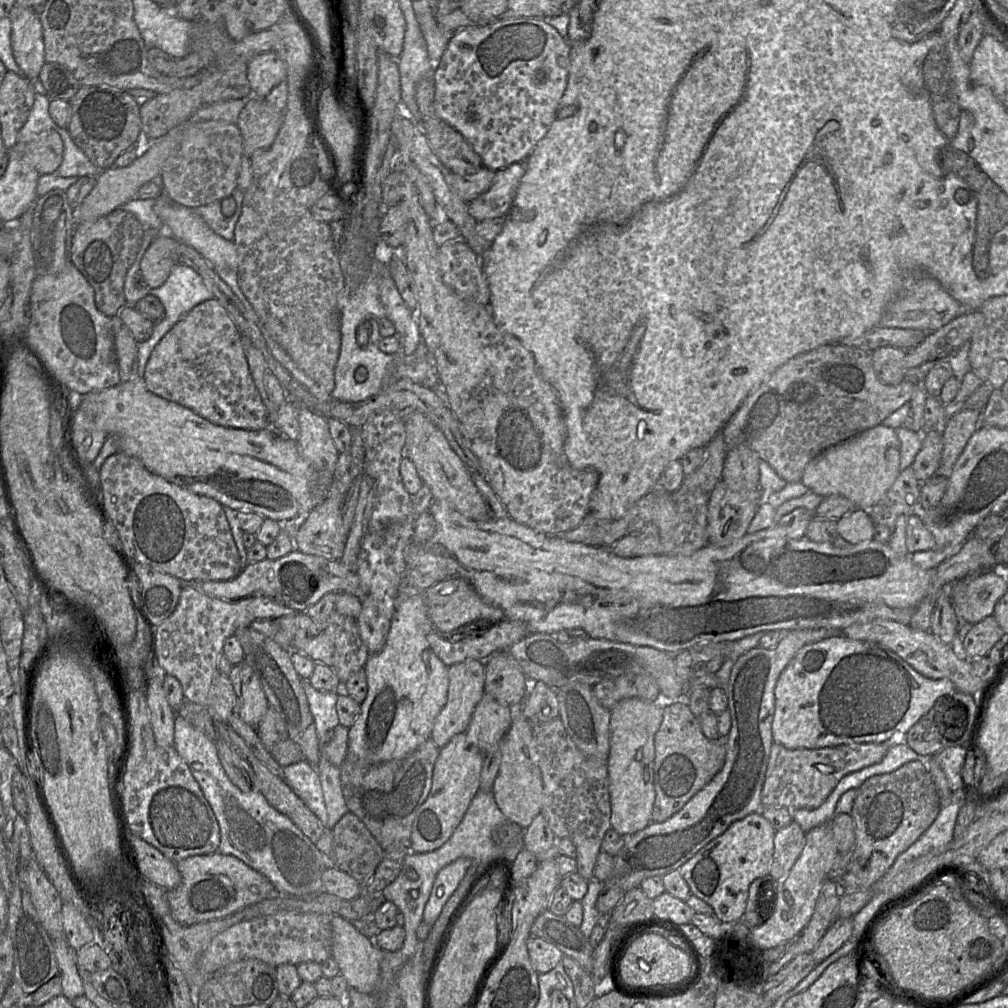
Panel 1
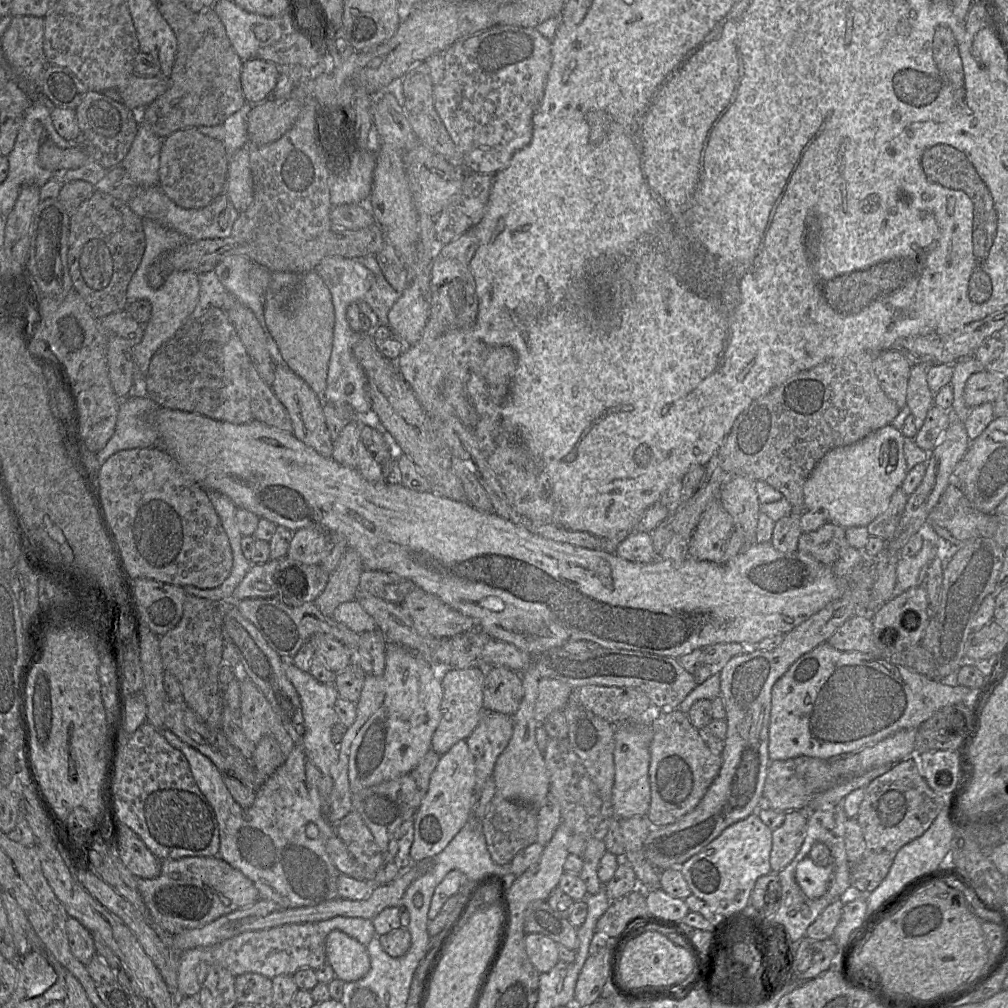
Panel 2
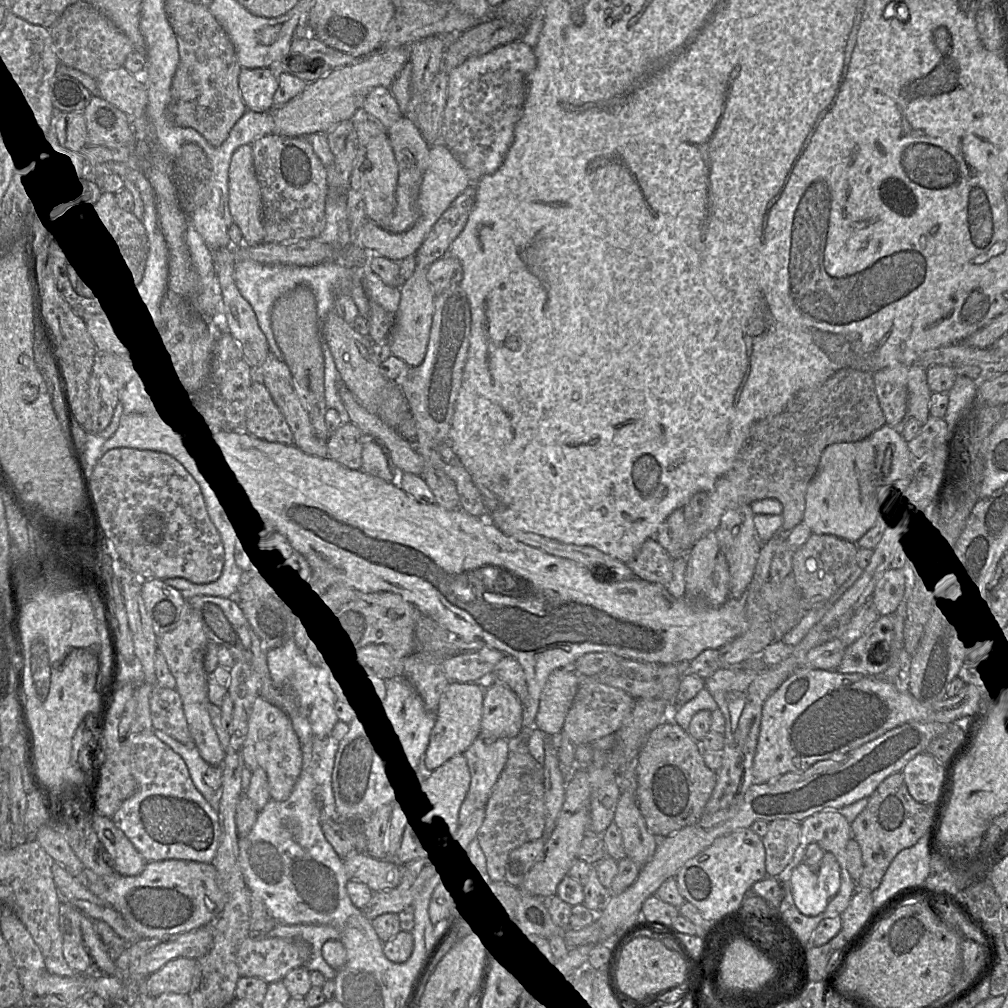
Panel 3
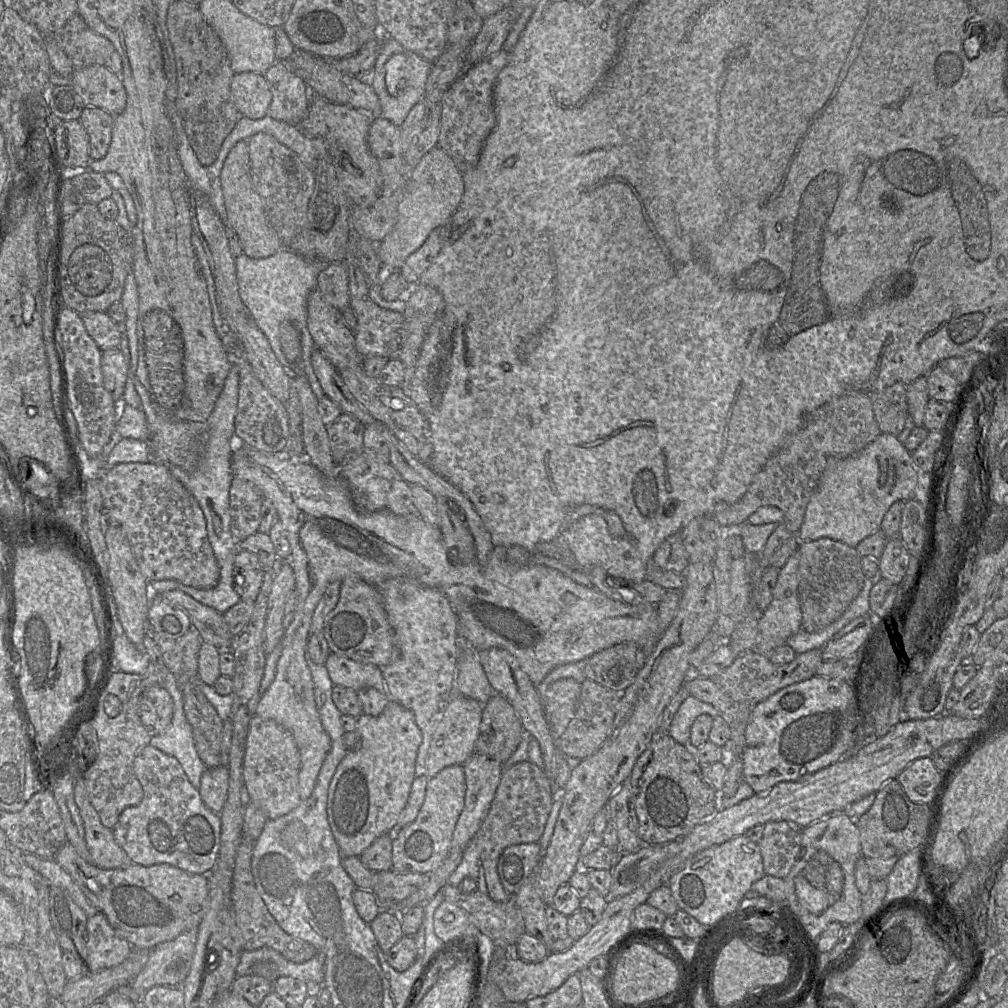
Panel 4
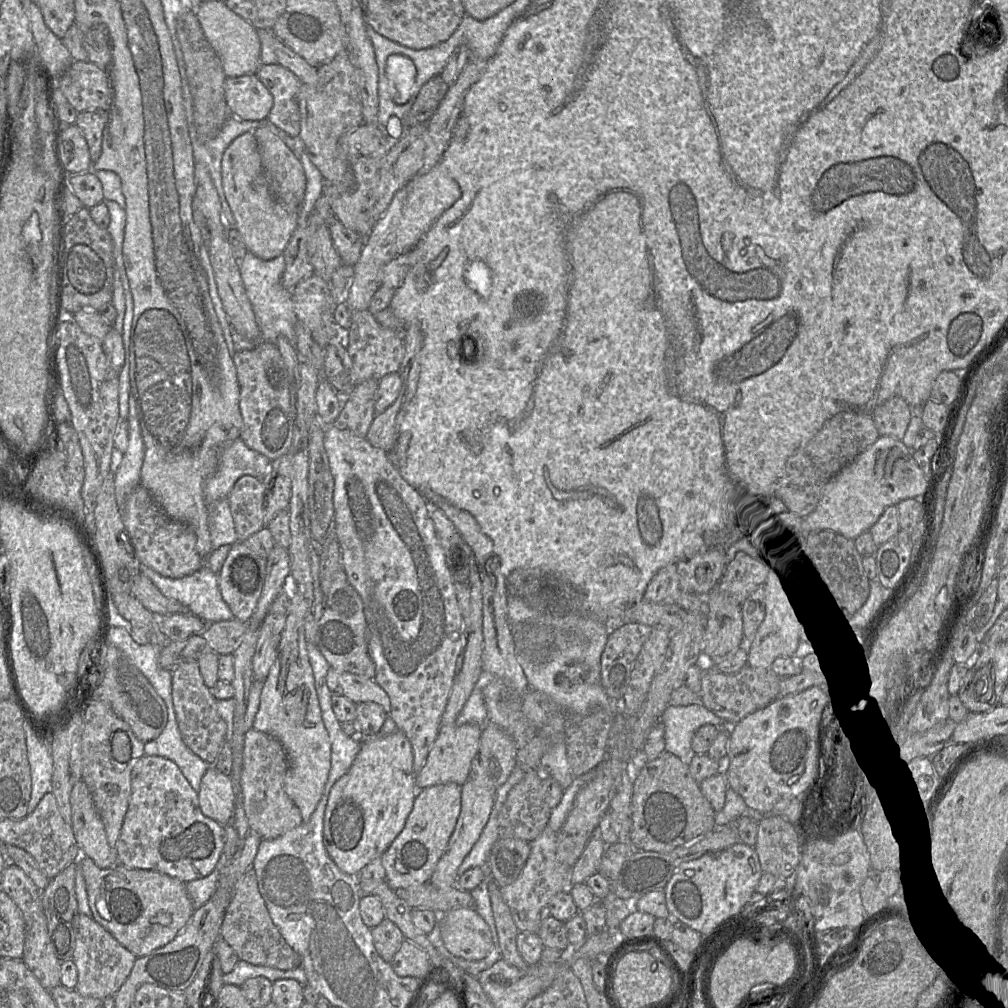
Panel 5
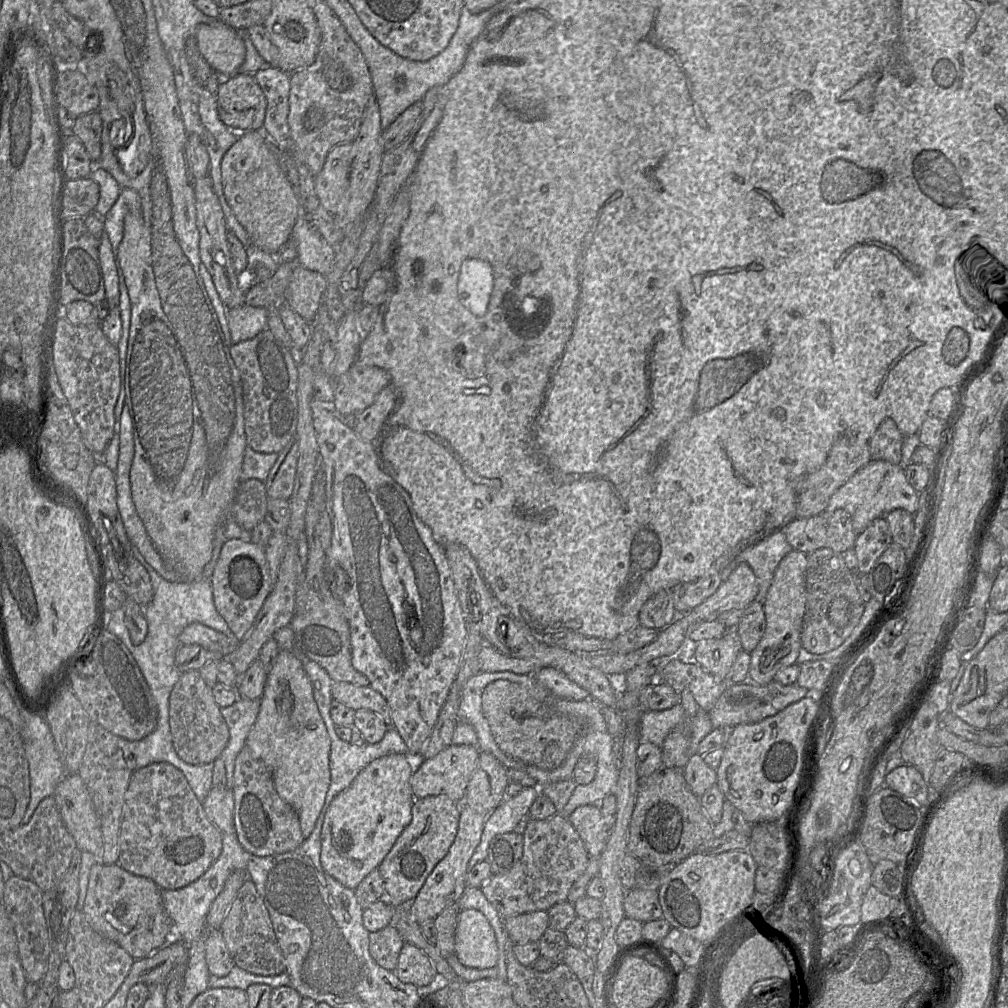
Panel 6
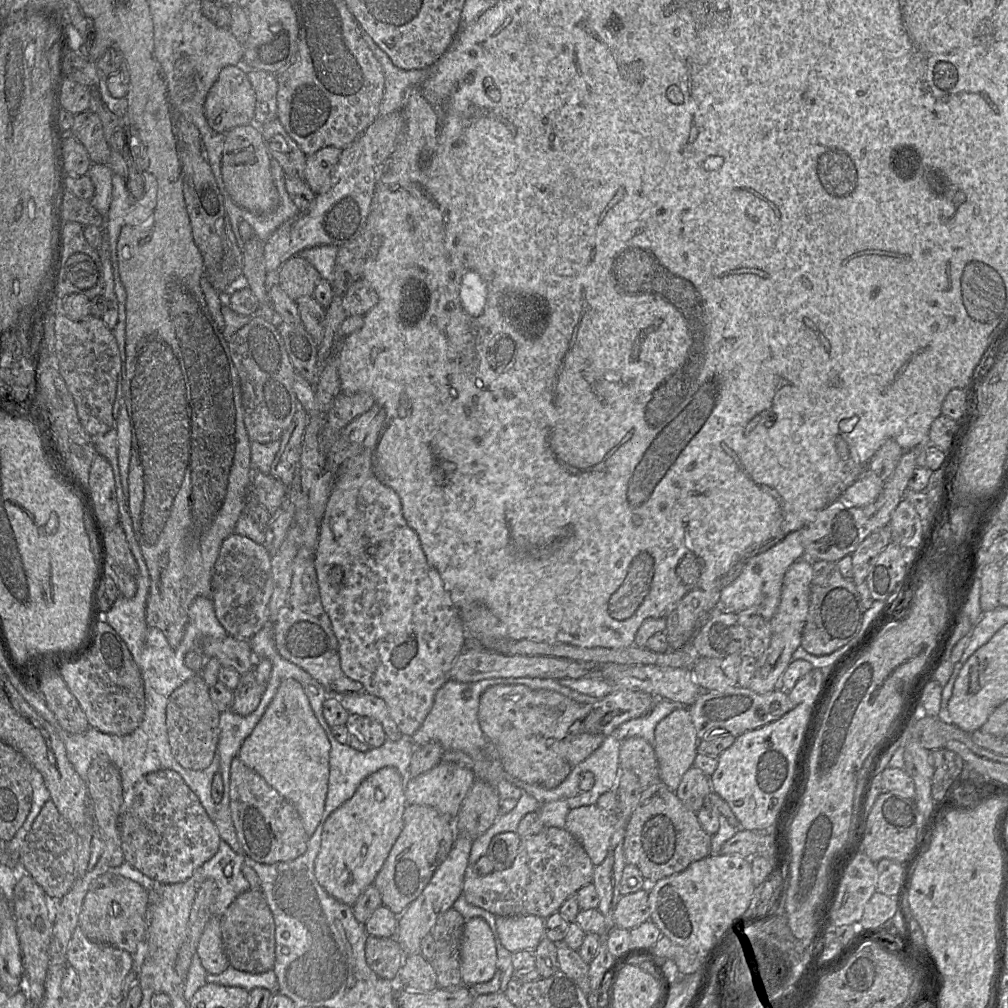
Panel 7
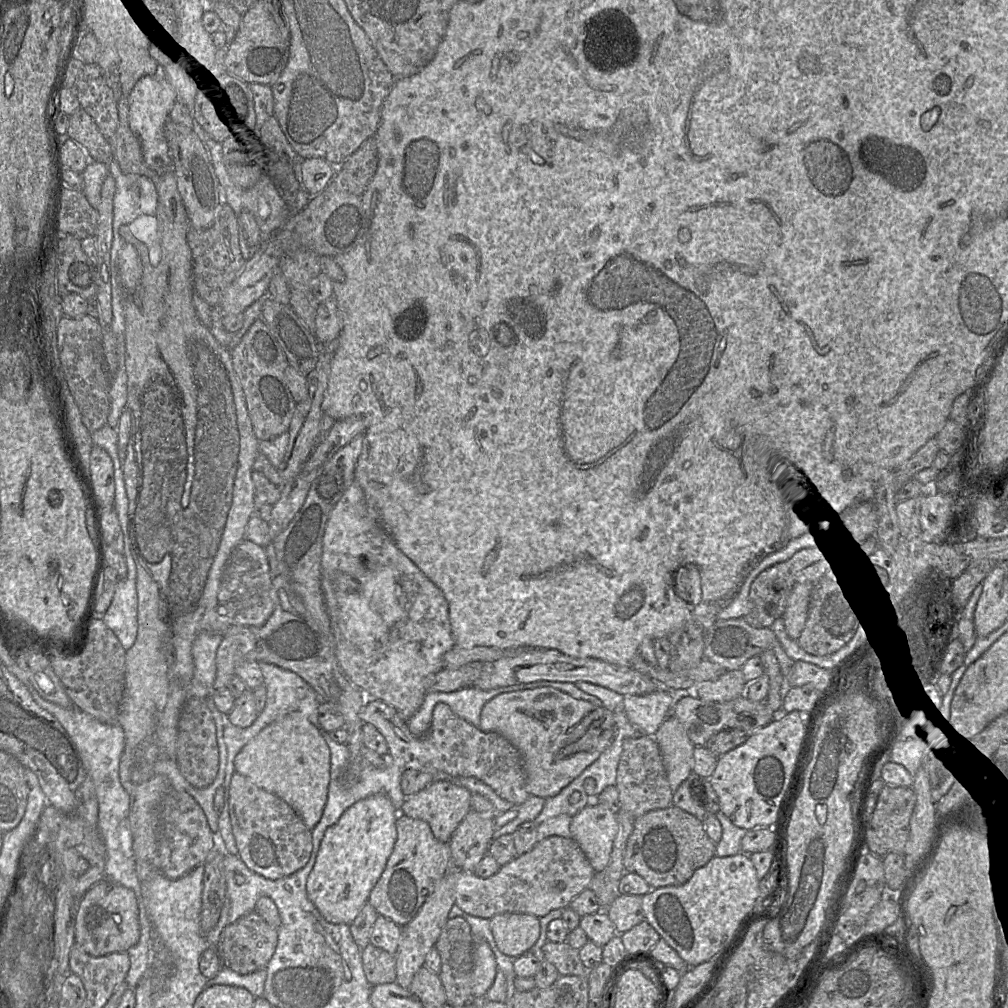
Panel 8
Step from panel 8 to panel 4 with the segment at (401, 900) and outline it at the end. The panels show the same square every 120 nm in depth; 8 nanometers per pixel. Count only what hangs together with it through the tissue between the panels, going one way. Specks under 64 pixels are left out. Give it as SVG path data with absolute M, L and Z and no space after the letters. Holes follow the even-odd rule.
M463 765L445 767L429 778L423 805L416 819L393 833L392 869L398 873L429 873L440 866L450 851L457 821L464 808L466 780Z

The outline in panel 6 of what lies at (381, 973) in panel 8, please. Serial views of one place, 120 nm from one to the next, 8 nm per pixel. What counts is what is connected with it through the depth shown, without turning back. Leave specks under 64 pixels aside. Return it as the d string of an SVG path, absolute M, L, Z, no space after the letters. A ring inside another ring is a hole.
M393 926L370 932L369 952L378 965L389 971L396 970L398 958L405 941Z

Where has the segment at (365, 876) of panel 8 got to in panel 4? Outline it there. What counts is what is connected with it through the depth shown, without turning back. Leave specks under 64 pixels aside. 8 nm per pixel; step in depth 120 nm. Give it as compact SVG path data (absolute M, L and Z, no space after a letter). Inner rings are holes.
M389 701L387 706L385 707L382 714L379 716L370 716L362 713L357 718L357 743L352 750L348 750L346 756L339 763L335 774L331 780L329 790L328 790L328 798L327 798L327 818L333 833L334 839L341 851L342 857L346 856L359 856L366 850L378 837L388 834L394 833L399 817L403 812L408 797L411 791L412 783L415 776L415 765L416 758L418 754L418 749L422 741L422 733L418 725L416 724L414 714L401 704Z

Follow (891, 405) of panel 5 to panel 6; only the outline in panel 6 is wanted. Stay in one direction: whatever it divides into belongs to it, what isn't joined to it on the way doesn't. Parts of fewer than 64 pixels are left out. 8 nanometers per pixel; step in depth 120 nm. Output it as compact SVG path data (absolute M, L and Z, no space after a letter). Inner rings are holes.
M885 418L868 441L871 460L901 464L903 434L891 418Z

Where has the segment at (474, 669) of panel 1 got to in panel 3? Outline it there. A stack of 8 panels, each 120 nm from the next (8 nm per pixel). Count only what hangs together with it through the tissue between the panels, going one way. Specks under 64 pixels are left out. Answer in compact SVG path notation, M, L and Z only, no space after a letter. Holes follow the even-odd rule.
M451 681L442 693L436 721L431 731L426 749L426 759L430 769L436 769L450 758L464 754L481 731L485 689L477 682Z

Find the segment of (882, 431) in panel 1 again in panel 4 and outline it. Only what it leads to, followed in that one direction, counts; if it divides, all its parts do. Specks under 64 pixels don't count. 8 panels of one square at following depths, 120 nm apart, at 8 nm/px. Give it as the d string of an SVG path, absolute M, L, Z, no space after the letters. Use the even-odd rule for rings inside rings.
M880 433L857 454L847 458L828 459L817 488L807 504L803 522L796 536L800 542L826 537L856 547L864 538L880 529L885 513L894 502L914 499L917 484L918 469L904 443L892 434Z

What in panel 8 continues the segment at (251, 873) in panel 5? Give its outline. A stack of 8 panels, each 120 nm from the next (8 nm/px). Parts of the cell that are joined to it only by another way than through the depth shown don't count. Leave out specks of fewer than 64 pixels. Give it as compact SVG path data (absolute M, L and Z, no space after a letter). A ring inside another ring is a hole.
M256 911L229 923L221 932L215 949L222 967L238 974L249 974L265 969L278 944L278 929L271 927Z

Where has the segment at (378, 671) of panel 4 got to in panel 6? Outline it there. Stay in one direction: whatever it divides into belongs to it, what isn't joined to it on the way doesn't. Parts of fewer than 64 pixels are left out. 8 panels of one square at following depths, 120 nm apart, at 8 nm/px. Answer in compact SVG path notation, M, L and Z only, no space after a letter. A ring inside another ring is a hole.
M333 682L332 698L354 711L359 709L371 710L384 720L387 727L393 726L387 700L370 686L358 686L348 682Z

